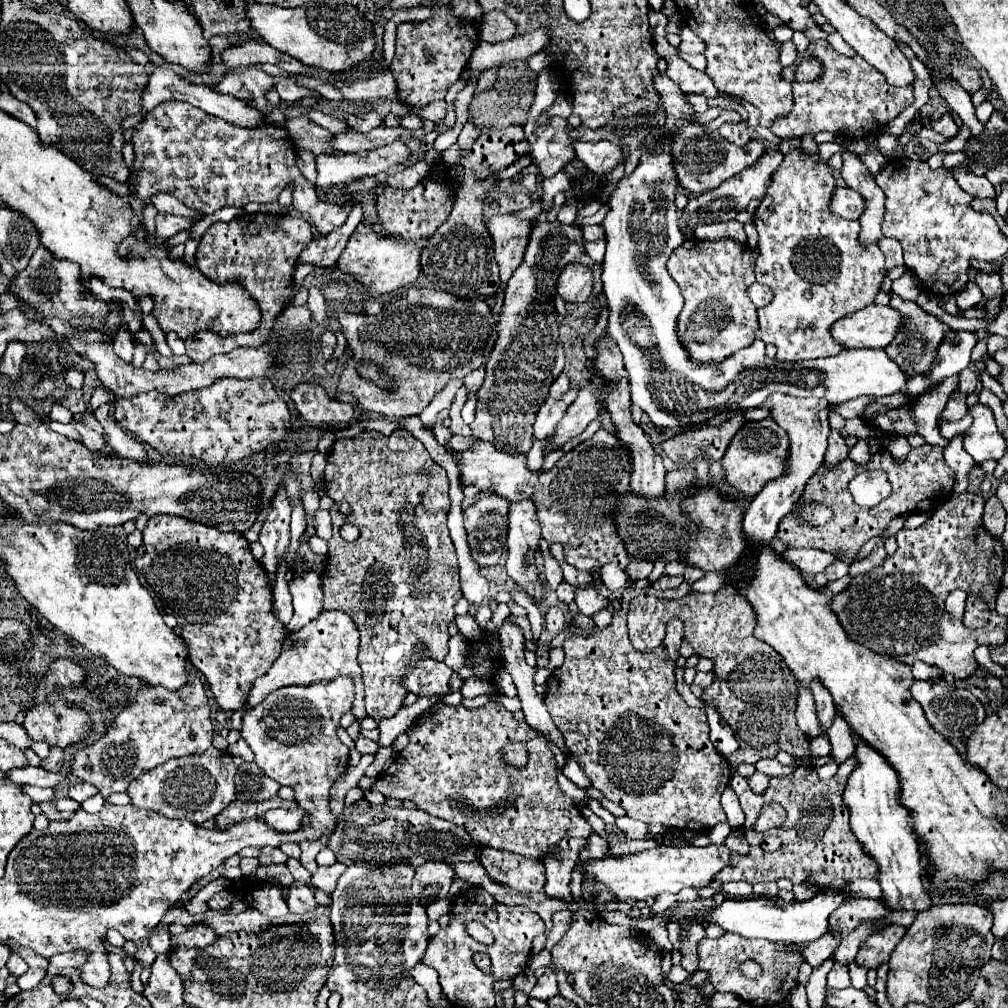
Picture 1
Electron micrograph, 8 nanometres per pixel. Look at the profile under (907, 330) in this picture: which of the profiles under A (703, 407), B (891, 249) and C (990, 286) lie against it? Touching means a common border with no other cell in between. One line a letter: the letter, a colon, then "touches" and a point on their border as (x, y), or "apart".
A: touches (915, 372)
B: apart
C: apart

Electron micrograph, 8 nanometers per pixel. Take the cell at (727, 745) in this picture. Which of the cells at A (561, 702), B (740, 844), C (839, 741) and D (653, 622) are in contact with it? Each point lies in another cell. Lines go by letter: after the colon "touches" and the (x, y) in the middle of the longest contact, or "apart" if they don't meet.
A: touches (709, 735)
B: apart
C: apart
D: touches (728, 726)

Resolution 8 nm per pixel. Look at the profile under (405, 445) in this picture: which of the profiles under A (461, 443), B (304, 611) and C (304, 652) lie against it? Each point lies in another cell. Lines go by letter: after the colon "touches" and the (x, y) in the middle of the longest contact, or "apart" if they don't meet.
A: apart
B: touches (322, 592)
C: touches (357, 651)

